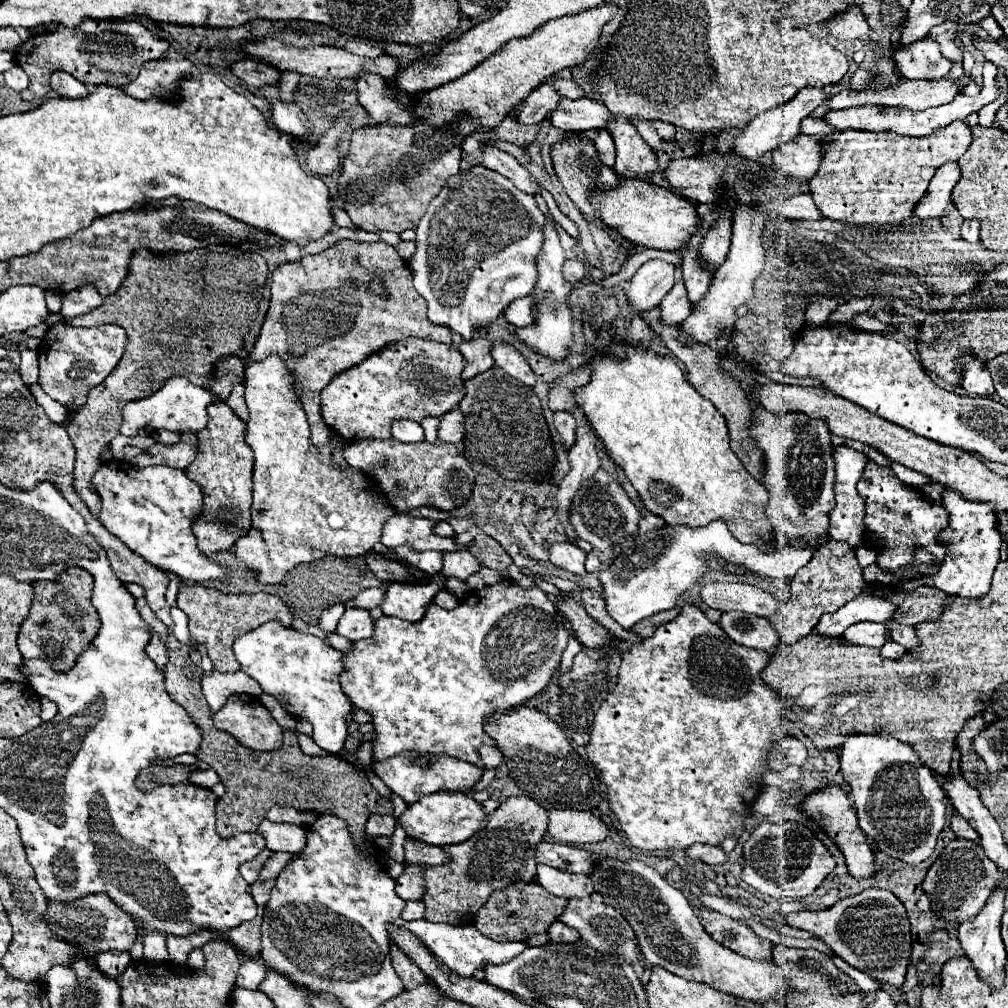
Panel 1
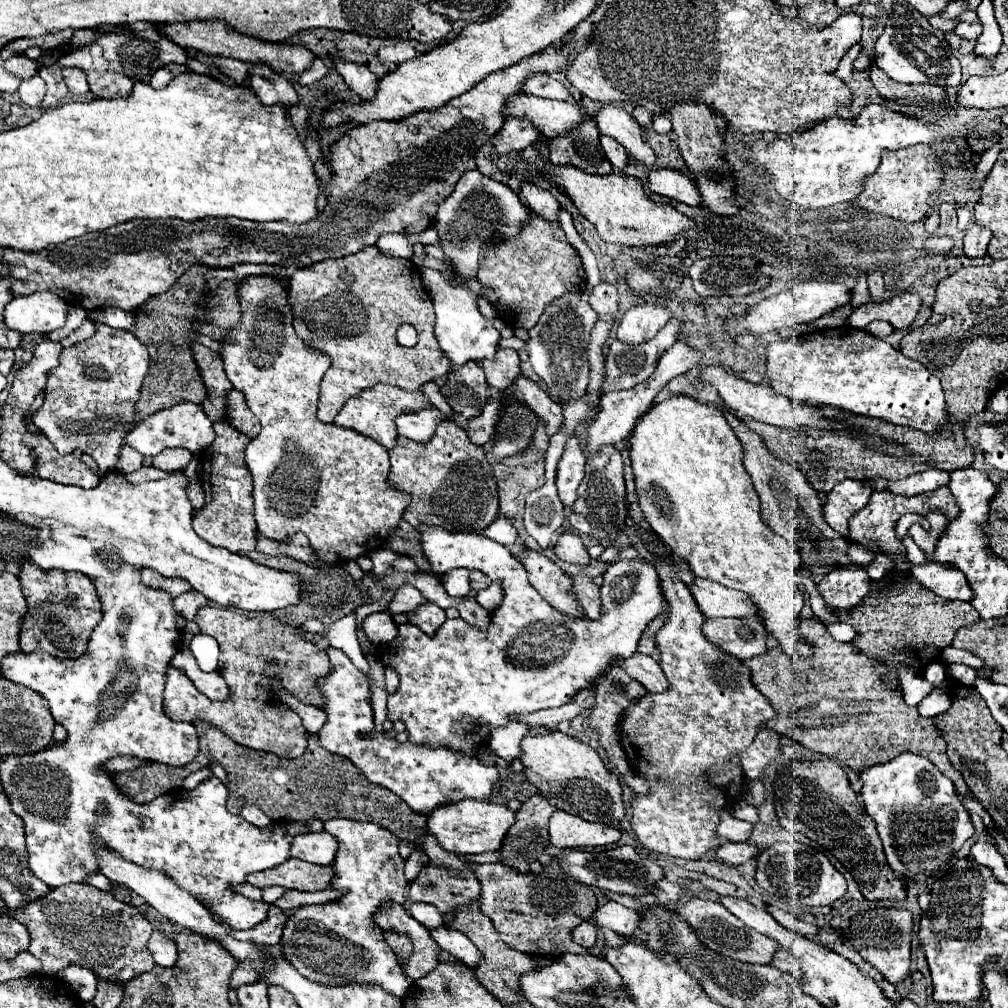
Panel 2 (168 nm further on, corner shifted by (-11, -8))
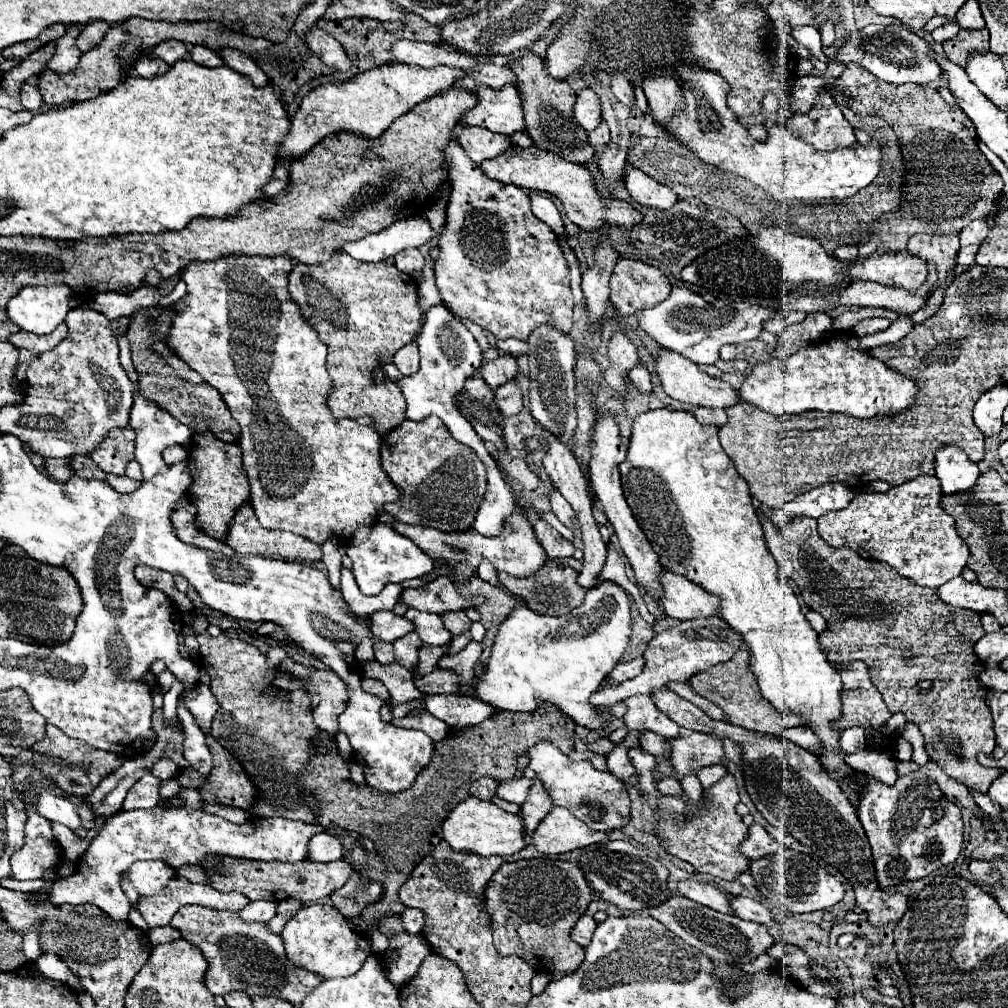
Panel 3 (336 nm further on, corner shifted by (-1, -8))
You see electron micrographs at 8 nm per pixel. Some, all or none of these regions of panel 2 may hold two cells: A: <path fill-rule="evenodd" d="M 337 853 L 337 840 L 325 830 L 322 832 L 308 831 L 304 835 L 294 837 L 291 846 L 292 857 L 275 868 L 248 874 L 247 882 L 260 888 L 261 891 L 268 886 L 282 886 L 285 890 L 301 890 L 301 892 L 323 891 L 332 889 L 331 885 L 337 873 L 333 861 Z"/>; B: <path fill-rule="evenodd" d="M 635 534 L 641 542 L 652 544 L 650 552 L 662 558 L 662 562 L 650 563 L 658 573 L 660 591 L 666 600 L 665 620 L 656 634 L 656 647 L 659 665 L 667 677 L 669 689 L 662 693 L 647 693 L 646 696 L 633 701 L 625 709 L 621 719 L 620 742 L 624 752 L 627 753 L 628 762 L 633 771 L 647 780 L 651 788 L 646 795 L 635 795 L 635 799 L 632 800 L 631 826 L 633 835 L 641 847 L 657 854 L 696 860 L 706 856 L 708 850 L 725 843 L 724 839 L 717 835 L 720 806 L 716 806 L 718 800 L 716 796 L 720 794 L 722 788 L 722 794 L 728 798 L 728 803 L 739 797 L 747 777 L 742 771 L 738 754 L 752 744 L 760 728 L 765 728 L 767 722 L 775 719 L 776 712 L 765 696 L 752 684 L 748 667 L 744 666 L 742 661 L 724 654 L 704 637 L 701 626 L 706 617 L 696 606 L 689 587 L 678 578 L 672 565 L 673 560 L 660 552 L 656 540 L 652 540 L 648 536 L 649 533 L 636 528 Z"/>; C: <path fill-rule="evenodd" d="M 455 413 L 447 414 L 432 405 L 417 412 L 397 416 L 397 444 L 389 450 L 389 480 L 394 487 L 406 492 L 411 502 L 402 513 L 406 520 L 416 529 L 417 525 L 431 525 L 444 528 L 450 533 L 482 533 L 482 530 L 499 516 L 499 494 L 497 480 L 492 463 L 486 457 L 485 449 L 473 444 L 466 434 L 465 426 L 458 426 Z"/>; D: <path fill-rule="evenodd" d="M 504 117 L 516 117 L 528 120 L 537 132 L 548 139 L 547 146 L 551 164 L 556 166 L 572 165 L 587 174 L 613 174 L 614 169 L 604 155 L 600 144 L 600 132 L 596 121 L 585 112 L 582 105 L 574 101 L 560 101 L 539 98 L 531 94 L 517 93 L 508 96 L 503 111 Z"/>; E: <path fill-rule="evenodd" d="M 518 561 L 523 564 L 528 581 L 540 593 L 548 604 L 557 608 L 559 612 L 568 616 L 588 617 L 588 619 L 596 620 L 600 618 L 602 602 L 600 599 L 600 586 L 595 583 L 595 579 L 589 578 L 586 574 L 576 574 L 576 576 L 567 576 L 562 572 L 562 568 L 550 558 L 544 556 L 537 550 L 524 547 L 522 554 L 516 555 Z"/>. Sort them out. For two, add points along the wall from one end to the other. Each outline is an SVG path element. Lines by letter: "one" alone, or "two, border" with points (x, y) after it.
A: two, border (292, 857), (321, 865), (332, 865)
B: one
C: two, border (457, 420), (445, 418), (433, 430), (429, 438), (422, 442), (404, 435), (399, 436)
D: two, border (585, 112), (582, 115), (581, 121), (571, 130), (548, 139)
E: two, border (571, 578), (569, 591), (574, 596), (585, 616)

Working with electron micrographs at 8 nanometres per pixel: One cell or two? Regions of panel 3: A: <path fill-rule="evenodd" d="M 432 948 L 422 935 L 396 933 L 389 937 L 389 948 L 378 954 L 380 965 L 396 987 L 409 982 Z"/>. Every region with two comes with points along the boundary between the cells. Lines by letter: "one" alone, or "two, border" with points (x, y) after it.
A: one

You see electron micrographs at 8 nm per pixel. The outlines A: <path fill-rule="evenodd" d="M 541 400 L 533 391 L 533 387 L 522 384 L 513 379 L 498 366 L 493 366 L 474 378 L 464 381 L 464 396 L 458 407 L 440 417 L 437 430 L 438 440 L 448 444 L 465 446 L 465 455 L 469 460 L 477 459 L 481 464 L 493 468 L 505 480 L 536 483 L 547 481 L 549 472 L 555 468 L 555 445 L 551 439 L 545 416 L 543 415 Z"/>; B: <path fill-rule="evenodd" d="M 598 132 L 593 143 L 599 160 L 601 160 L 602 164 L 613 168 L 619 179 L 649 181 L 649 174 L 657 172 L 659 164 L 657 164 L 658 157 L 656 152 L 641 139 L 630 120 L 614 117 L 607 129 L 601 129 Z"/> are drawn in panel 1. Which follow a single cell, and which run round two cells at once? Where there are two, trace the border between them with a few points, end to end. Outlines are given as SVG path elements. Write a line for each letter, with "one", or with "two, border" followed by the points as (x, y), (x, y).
A: two, border (458, 407), (463, 421), (462, 442)
B: two, border (607, 129), (612, 137), (615, 148), (613, 168)

